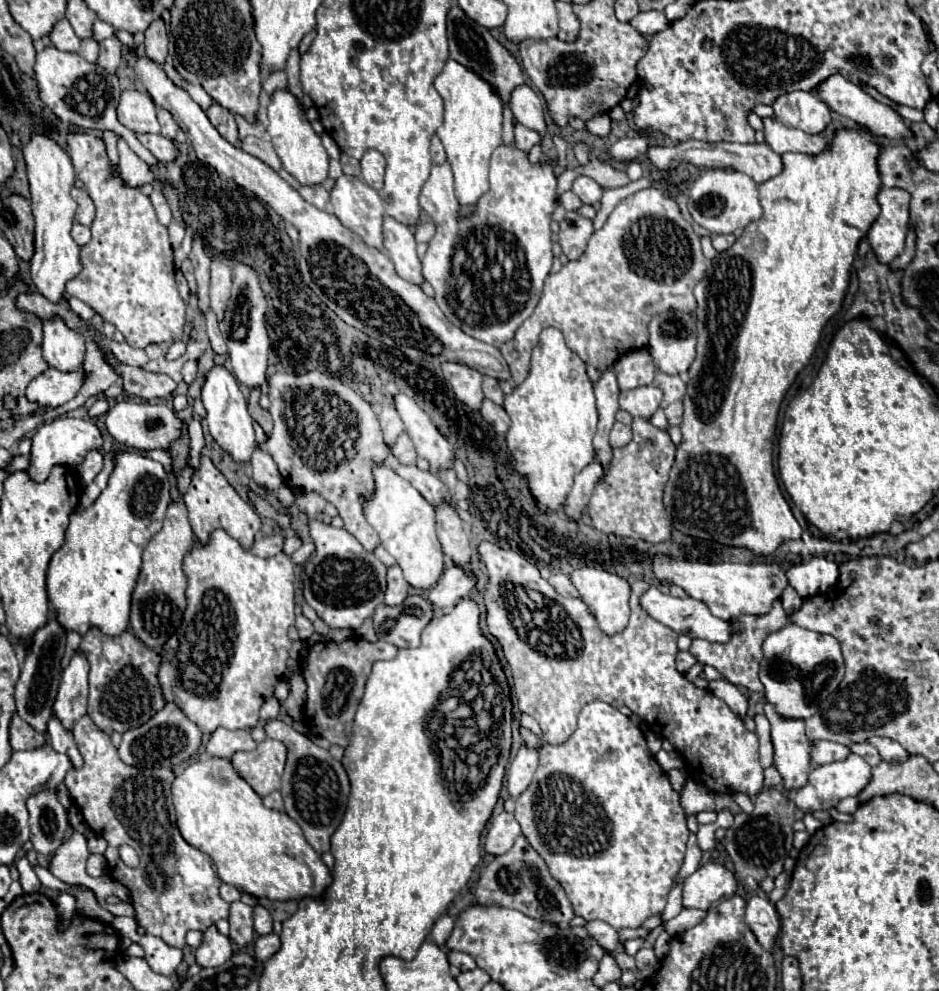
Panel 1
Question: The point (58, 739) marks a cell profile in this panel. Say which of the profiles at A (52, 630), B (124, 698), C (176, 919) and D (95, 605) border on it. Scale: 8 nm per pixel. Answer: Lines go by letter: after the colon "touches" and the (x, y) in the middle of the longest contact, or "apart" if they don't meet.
A: touches (47, 724)
B: apart
C: touches (78, 751)
D: apart

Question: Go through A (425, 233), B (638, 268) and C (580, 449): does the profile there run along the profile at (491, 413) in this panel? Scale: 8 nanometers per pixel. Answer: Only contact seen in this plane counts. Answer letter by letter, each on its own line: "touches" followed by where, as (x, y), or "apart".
A: apart
B: apart
C: touches (509, 419)

